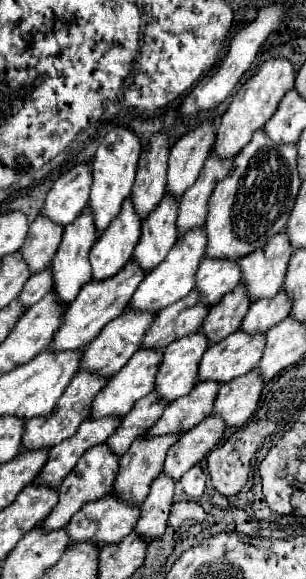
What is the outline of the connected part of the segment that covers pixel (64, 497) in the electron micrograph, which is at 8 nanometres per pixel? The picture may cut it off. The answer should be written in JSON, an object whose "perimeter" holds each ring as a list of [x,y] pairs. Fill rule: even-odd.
{"perimeter":[[[106,443],[88,449],[88,451],[82,455],[82,459],[78,461],[78,465],[72,469],[72,473],[60,483],[60,489],[58,489],[58,491],[60,491],[60,501],[58,501],[58,505],[52,509],[52,513],[42,521],[42,529],[44,529],[44,531],[52,531],[52,529],[66,527],[68,521],[72,519],[72,515],[74,515],[84,503],[90,503],[90,501],[96,501],[96,499],[108,495],[108,493],[112,491],[112,487],[114,487],[118,463],[120,463],[120,457],[118,457],[116,453],[112,453]]]}

